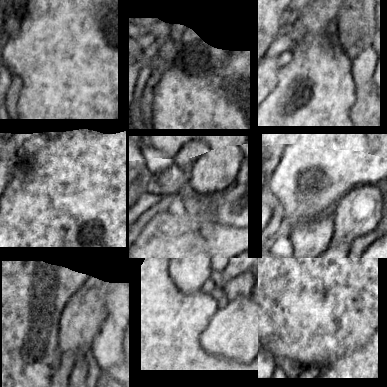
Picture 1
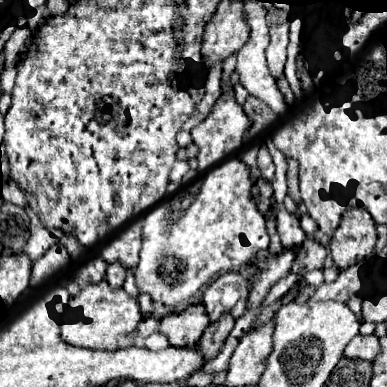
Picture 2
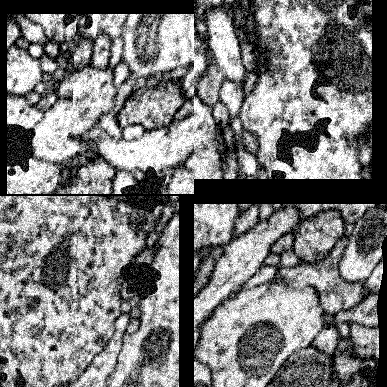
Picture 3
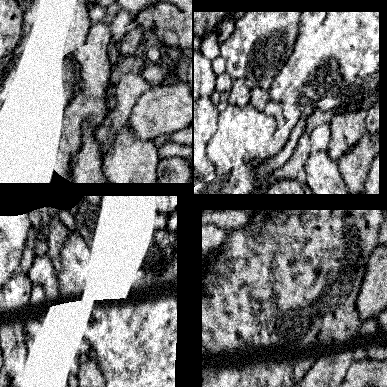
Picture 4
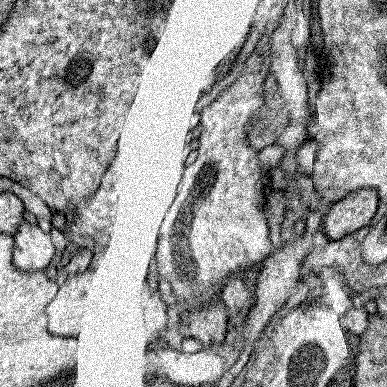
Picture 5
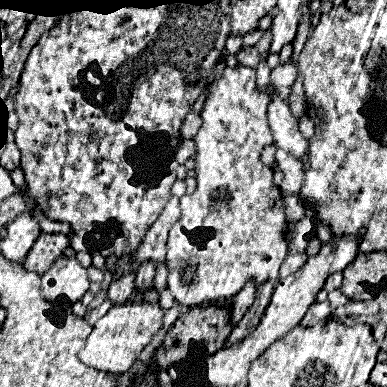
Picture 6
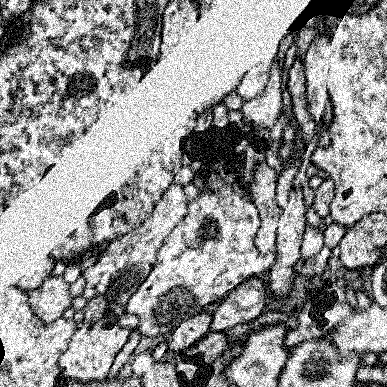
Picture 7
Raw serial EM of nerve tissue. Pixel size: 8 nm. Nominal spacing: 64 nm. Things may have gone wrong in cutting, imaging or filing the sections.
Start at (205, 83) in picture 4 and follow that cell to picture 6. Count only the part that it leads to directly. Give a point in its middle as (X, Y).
(66, 281)

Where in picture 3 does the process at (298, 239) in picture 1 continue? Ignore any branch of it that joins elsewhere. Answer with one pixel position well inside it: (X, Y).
(153, 107)

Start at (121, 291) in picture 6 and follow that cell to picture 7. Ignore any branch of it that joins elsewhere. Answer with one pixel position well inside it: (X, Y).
(95, 310)

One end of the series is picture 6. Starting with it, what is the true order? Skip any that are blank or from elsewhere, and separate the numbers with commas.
6, 3, 5, 2, 1, 7, 4

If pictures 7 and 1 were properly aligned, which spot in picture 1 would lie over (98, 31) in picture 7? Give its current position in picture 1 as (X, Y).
(115, 180)

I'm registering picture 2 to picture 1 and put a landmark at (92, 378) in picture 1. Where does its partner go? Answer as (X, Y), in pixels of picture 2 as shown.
(239, 102)

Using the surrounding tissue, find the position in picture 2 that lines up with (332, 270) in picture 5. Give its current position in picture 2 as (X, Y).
(344, 298)

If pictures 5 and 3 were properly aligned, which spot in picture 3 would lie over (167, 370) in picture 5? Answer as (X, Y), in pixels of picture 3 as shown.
(104, 156)

